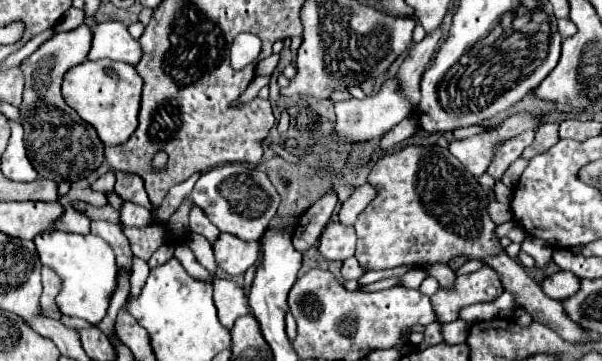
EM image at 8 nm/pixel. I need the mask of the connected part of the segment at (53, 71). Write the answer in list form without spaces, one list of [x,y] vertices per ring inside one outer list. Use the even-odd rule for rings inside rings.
[[[80,25],[72,31],[56,33],[22,63],[26,89],[20,111],[22,117],[26,117],[24,141],[26,141],[28,159],[32,161],[40,177],[52,179],[56,183],[88,179],[104,161],[104,143],[100,141],[96,129],[84,119],[80,119],[80,115],[64,101],[60,93],[64,73],[70,67],[86,61],[90,45],[92,45],[92,29],[88,25]]]

